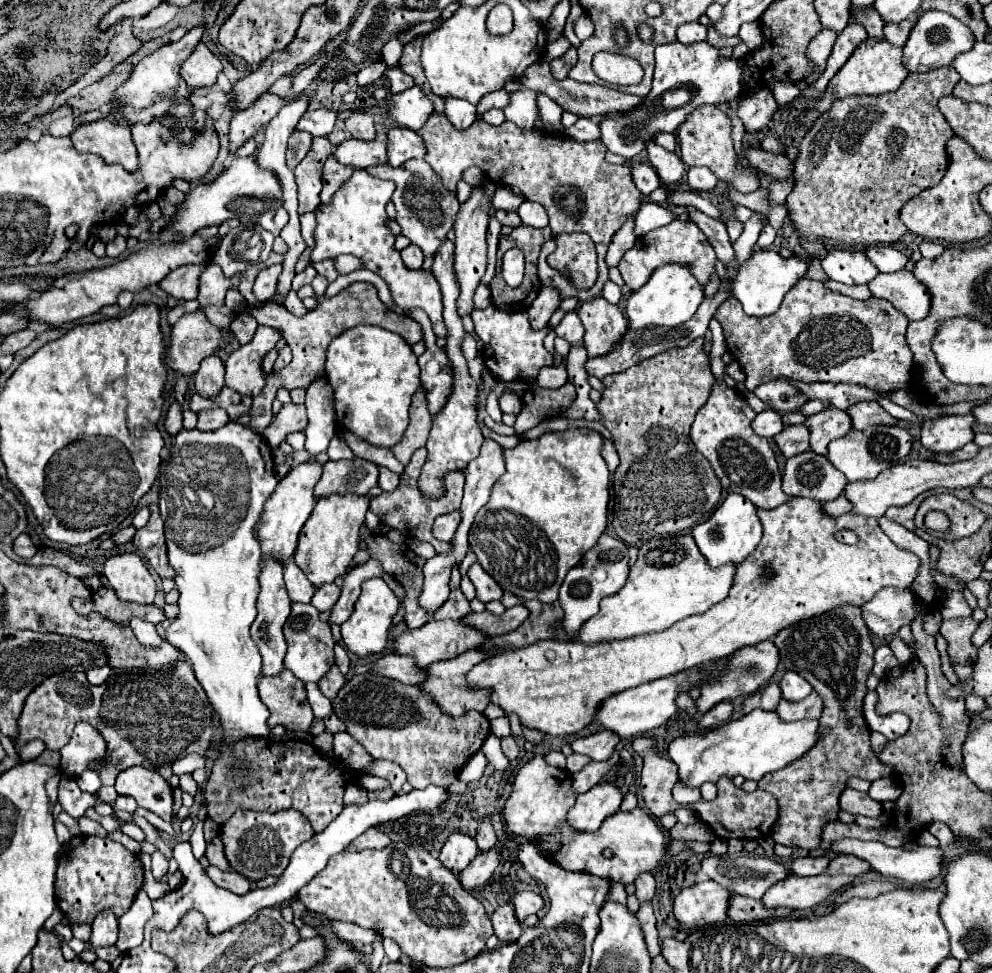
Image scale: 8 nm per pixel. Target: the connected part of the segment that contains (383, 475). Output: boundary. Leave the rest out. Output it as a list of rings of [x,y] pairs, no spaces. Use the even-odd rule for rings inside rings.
[[[380,469],[380,477],[378,477],[378,487],[382,491],[392,491],[398,483],[398,475],[392,473],[392,471],[386,471],[386,469]]]

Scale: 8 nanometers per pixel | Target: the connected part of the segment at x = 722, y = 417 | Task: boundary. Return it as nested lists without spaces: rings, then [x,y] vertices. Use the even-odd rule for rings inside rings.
[[[716,381],[706,405],[696,413],[690,435],[696,449],[712,465],[724,491],[744,495],[758,509],[774,509],[790,497],[780,487],[780,471],[770,443],[766,437],[756,435],[750,427],[754,417],[756,413],[746,403],[742,393],[738,393],[734,387],[728,387],[724,381]]]

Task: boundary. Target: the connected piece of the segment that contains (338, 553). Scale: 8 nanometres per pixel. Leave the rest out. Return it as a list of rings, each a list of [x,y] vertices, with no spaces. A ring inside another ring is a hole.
[[[356,495],[324,497],[324,501],[316,503],[310,519],[304,523],[294,561],[316,589],[324,583],[332,583],[336,577],[342,577],[348,571],[348,563],[360,549],[360,527],[368,511],[368,501],[368,497]]]

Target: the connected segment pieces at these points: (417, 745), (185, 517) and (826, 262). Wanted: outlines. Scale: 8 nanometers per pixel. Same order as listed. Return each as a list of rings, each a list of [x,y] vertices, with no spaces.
[[[362,673],[350,677],[346,687],[332,701],[332,705],[334,705],[334,713],[344,721],[348,733],[356,741],[360,741],[372,757],[390,759],[398,763],[406,771],[408,783],[416,789],[424,789],[428,785],[450,785],[458,777],[464,763],[474,753],[480,751],[484,739],[490,733],[490,727],[486,727],[484,713],[468,711],[462,717],[452,719],[450,715],[442,713],[442,709],[434,703],[434,699],[428,697],[428,693],[422,693],[420,687],[392,681],[380,673]]]
[[[228,423],[212,433],[200,433],[198,429],[192,429],[192,431],[186,431],[182,429],[174,441],[172,441],[172,447],[170,447],[170,457],[166,463],[162,463],[162,473],[160,473],[160,513],[162,513],[162,519],[164,519],[164,525],[166,525],[166,545],[168,545],[168,559],[170,559],[170,565],[174,567],[176,571],[176,577],[174,577],[174,583],[180,591],[180,599],[178,599],[178,607],[180,607],[180,613],[178,617],[172,621],[172,625],[166,627],[166,641],[170,645],[174,645],[176,649],[180,649],[186,659],[190,661],[190,665],[194,667],[194,673],[196,673],[196,679],[200,681],[200,685],[204,687],[206,695],[208,695],[208,701],[212,703],[214,711],[218,713],[220,717],[220,725],[222,725],[222,743],[226,747],[234,747],[238,741],[242,739],[248,739],[248,737],[268,737],[270,729],[268,729],[268,717],[270,717],[270,711],[266,709],[266,705],[260,701],[258,697],[258,679],[260,679],[260,667],[262,667],[262,657],[260,657],[260,651],[258,651],[258,645],[252,641],[250,637],[250,625],[256,617],[256,597],[258,597],[258,575],[260,575],[260,561],[262,561],[262,551],[258,547],[258,539],[254,535],[254,525],[262,513],[262,505],[264,501],[272,495],[272,491],[276,489],[276,477],[274,477],[274,469],[266,469],[266,457],[262,453],[262,435],[258,435],[256,431],[244,427],[244,425],[238,425],[238,423]]]
[[[852,249],[830,251],[822,259],[822,267],[830,279],[846,285],[868,285],[880,273],[862,251]]]

